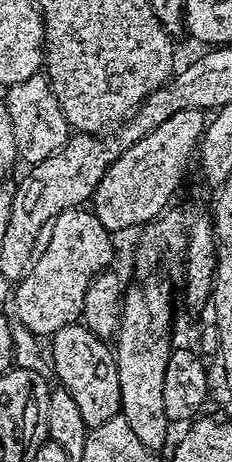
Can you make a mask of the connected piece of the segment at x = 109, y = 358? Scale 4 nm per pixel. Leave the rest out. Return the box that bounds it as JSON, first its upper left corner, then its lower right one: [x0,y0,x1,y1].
[48,324,121,429]

